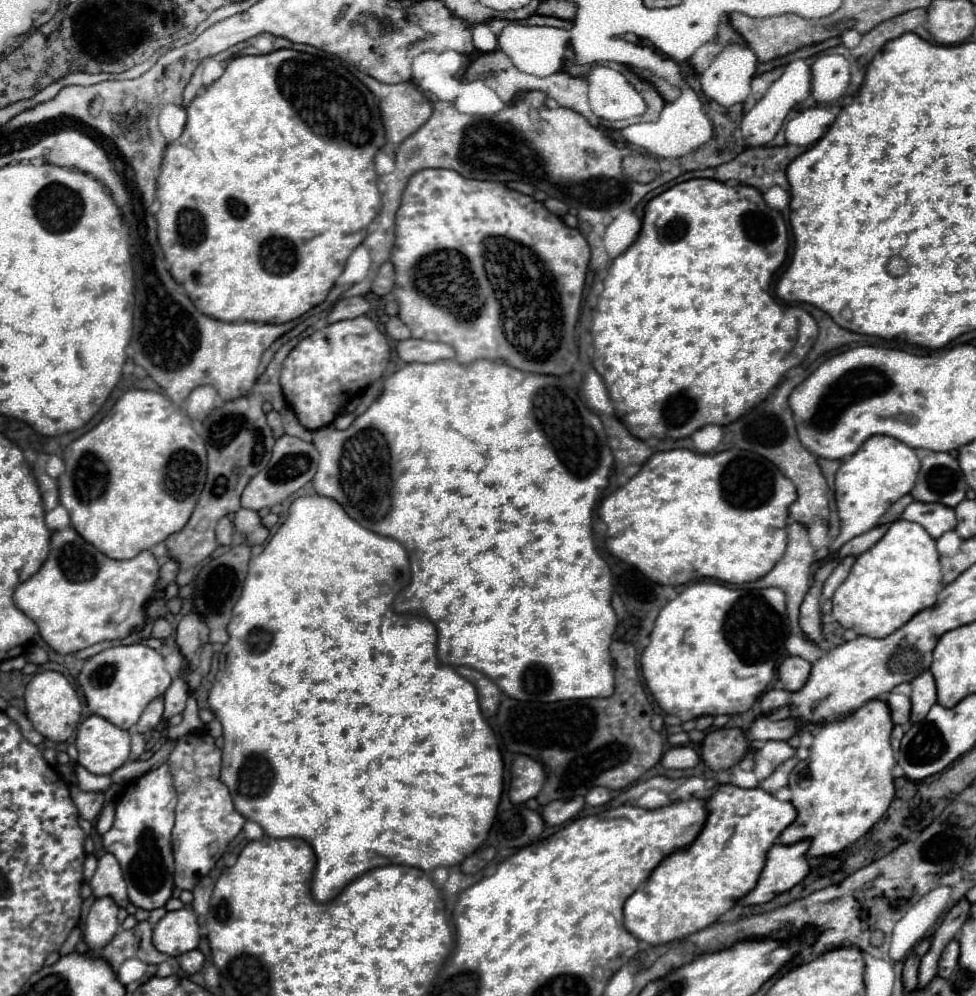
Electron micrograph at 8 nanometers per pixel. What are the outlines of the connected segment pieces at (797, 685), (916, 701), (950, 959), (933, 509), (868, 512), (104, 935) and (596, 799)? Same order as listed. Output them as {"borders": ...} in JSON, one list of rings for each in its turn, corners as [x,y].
{"borders":[[[[787,657],[779,667],[779,679],[783,683],[783,689],[791,693],[799,691],[807,683],[809,673],[811,673],[811,663],[801,657]]],[[[923,671],[911,681],[911,723],[921,721],[937,701],[935,679],[929,671]]],[[[951,941],[943,953],[941,953],[941,959],[939,959],[939,977],[947,977],[951,979],[957,971],[957,961],[959,961],[959,943],[957,941]]],[[[913,501],[905,511],[903,511],[903,519],[907,521],[915,521],[921,527],[925,527],[925,531],[933,537],[939,539],[943,533],[955,529],[957,525],[957,517],[955,511],[951,507],[945,507],[941,503],[919,503]]],[[[887,435],[869,437],[853,457],[841,463],[837,471],[835,501],[841,519],[841,533],[835,537],[835,541],[847,543],[849,539],[873,529],[887,507],[913,489],[917,473],[919,459],[913,447]]],[[[101,897],[91,905],[91,911],[87,915],[83,939],[89,945],[89,949],[103,949],[111,937],[119,931],[117,921],[119,907],[111,897]]],[[[603,787],[591,789],[591,791],[587,793],[587,797],[585,797],[587,805],[591,805],[591,807],[601,807],[601,805],[605,805],[609,799],[611,799],[611,795],[609,795],[609,791],[603,789]]]]}

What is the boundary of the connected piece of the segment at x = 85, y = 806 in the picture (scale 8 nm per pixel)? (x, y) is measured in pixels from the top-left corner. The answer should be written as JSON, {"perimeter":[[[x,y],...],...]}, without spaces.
{"perimeter":[[[71,785],[71,799],[75,801],[75,805],[79,809],[79,815],[87,821],[97,819],[97,815],[103,809],[103,803],[105,803],[103,793],[85,793],[77,785]]]}

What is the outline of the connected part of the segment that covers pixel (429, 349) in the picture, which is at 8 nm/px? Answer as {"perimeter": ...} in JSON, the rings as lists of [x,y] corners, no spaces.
{"perimeter":[[[423,339],[399,341],[397,353],[405,363],[411,363],[411,361],[433,363],[433,361],[453,359],[455,357],[455,349],[451,349],[451,345],[447,345],[447,343],[431,343],[431,341],[423,341]]]}

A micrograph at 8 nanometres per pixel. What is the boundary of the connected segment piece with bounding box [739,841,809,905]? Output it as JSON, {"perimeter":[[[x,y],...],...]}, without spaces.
{"perimeter":[[[799,841],[795,845],[781,845],[775,843],[769,853],[761,877],[751,893],[739,899],[739,905],[761,905],[771,901],[783,891],[789,891],[797,883],[801,883],[807,873],[807,853],[809,841]]]}

